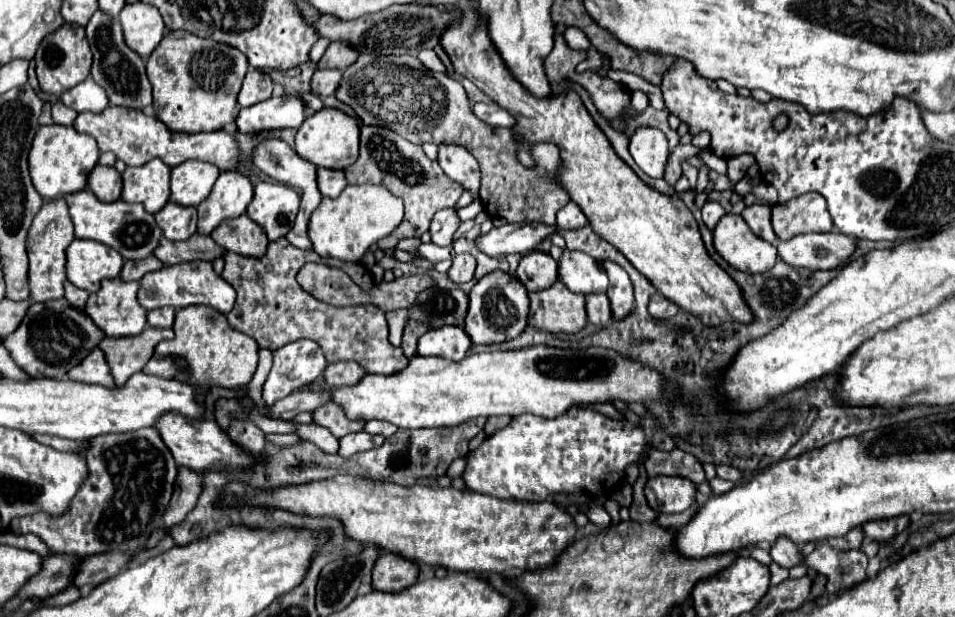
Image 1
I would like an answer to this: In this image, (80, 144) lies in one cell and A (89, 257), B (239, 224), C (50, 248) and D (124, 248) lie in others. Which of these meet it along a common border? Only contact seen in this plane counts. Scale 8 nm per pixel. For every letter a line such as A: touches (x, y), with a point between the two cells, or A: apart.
A: apart
B: apart
C: touches (55, 197)
D: touches (75, 192)

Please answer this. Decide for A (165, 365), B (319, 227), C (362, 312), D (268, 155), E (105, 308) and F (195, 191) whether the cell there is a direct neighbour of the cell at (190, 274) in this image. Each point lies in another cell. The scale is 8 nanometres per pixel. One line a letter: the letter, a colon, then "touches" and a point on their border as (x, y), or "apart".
A: touches (204, 305)
B: apart
C: touches (233, 288)
D: apart
E: touches (137, 297)
F: apart

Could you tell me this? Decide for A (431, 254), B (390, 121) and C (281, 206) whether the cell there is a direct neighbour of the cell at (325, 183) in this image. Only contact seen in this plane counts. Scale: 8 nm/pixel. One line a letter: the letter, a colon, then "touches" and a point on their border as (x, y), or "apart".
A: apart
B: apart
C: apart

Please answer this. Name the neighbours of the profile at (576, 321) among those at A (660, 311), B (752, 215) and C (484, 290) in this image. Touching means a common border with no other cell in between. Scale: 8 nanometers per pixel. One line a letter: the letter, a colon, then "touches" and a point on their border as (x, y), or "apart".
A: apart
B: apart
C: touches (529, 309)

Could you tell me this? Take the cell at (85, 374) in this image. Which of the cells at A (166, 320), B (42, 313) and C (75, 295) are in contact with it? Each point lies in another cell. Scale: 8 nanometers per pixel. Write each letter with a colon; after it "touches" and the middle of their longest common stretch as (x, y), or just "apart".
A: apart
B: touches (80, 362)
C: apart

